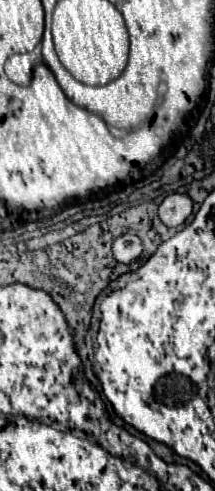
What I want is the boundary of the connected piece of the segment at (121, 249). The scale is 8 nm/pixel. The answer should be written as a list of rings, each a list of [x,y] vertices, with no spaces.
[[[121,234],[113,240],[113,256],[119,262],[133,262],[141,256],[141,238],[135,234]]]

